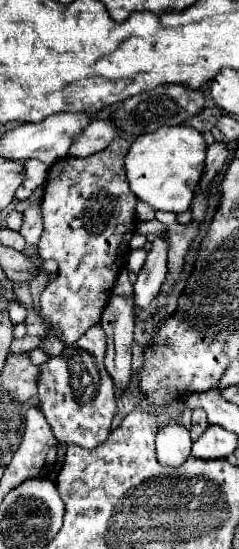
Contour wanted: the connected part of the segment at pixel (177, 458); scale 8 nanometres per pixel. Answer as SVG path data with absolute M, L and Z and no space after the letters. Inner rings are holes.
M170 420L156 438L158 462L164 466L180 466L190 456L190 432L176 420Z

